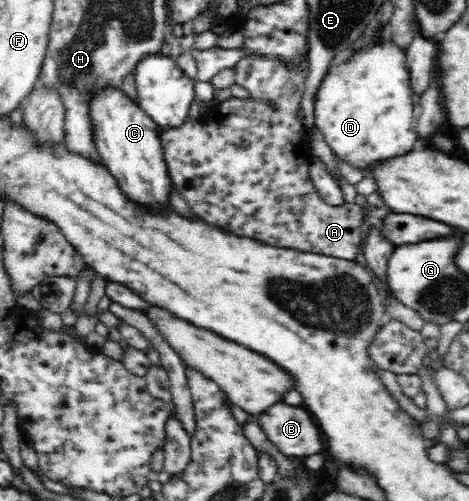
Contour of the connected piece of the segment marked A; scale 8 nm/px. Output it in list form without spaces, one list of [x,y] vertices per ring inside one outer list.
[[[244,56],[235,65],[235,83],[247,89],[249,97],[219,103],[220,118],[214,119],[214,123],[202,124],[186,115],[180,126],[161,127],[164,162],[173,186],[178,188],[191,211],[212,225],[230,229],[240,236],[260,237],[260,241],[285,249],[356,260],[363,243],[360,233],[362,208],[356,202],[337,206],[324,203],[310,178],[309,133],[298,120],[308,72],[308,66],[297,71],[296,67],[282,65],[280,60],[268,56]]]

